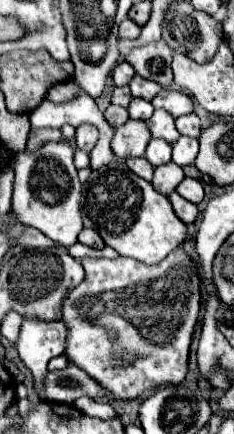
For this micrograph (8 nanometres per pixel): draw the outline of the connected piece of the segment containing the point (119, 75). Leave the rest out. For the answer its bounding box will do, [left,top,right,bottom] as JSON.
[112,62,134,86]

